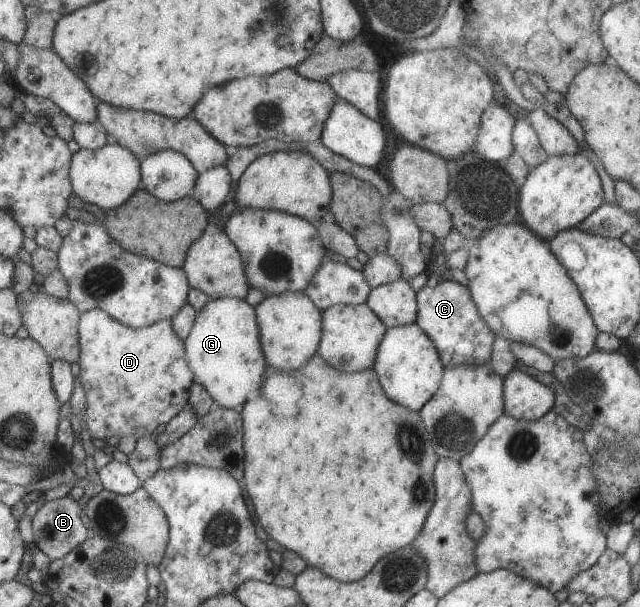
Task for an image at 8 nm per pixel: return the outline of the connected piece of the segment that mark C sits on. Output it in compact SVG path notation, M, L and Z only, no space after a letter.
M454 279L440 282L436 287L424 286L417 291L417 312L415 322L434 342L445 368L490 363L492 343L497 335L480 315L468 286Z

